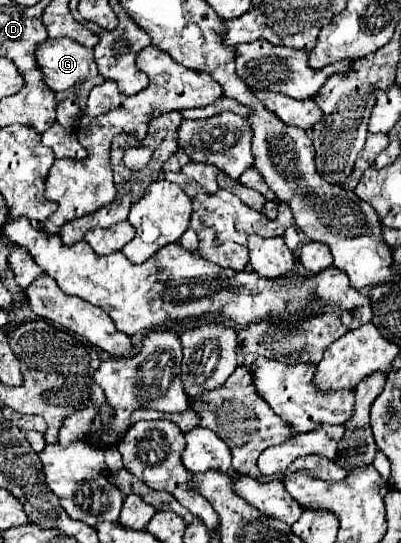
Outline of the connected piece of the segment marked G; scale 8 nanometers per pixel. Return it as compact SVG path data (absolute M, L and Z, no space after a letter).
M48 38L36 48L36 64L50 90L62 92L98 76L94 52L72 38Z

